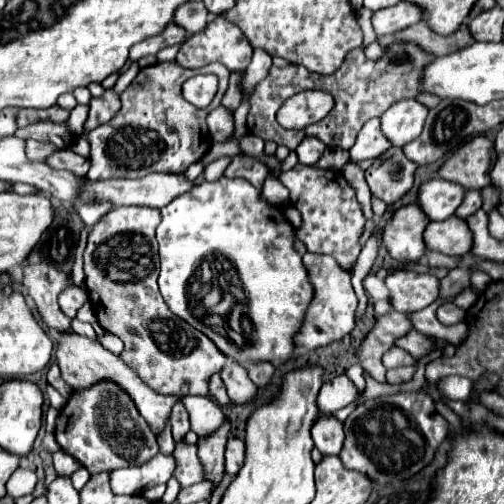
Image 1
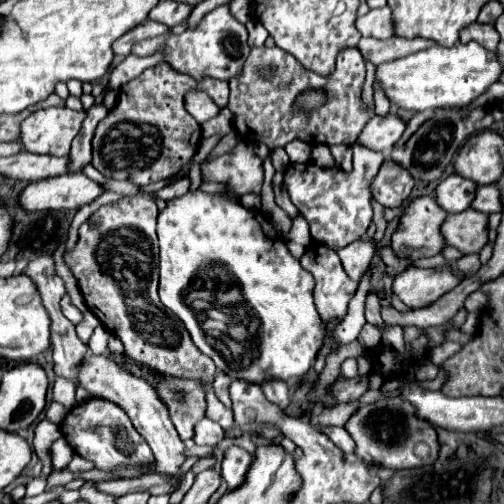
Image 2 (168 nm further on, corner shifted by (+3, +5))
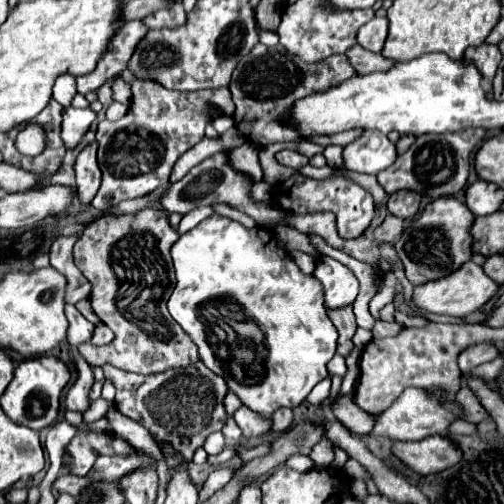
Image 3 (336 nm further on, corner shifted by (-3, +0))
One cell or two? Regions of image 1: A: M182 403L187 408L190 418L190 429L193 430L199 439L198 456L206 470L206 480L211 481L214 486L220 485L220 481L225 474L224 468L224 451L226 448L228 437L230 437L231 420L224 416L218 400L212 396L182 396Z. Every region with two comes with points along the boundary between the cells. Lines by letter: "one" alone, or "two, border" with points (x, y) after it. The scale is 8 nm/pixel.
A: two, border (225, 416), (221, 424), (214, 431), (199, 438)

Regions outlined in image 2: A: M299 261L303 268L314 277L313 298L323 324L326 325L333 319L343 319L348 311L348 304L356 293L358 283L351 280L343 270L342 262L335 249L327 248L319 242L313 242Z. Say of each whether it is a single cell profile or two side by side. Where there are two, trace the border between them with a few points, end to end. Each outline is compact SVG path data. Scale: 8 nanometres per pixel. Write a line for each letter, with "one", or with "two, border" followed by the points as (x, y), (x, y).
A: one

